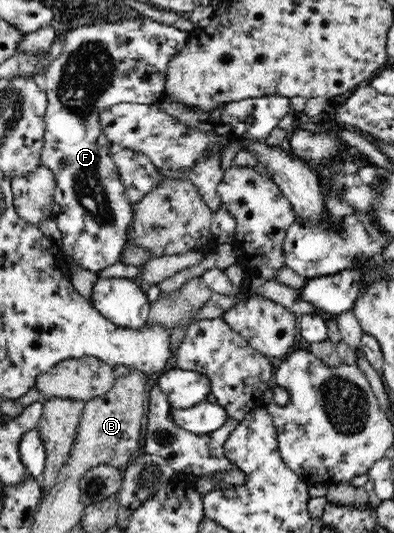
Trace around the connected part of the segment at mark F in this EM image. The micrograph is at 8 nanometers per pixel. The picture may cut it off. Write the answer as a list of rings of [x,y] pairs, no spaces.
[[[140,17],[134,19],[122,18],[115,22],[104,22],[100,24],[87,24],[80,27],[67,29],[65,31],[65,38],[63,39],[62,53],[52,61],[49,68],[44,71],[44,79],[46,82],[45,92],[47,93],[47,110],[44,114],[44,147],[41,151],[41,164],[44,167],[54,172],[54,178],[56,178],[56,189],[54,195],[54,209],[52,215],[58,229],[61,231],[61,243],[60,248],[66,257],[69,257],[77,263],[78,266],[88,269],[94,273],[99,273],[100,270],[105,267],[114,265],[116,261],[119,261],[122,250],[126,248],[128,243],[128,228],[133,220],[133,205],[130,203],[130,199],[127,197],[127,191],[124,189],[124,184],[120,180],[118,170],[116,170],[116,164],[114,164],[113,153],[115,148],[110,145],[106,134],[100,130],[100,113],[110,109],[115,104],[130,102],[139,104],[152,105],[156,103],[162,95],[164,95],[164,87],[166,81],[166,69],[171,63],[171,60],[185,47],[186,41],[188,41],[188,32],[177,29],[176,27],[164,24],[162,22],[156,22],[147,17]]]

